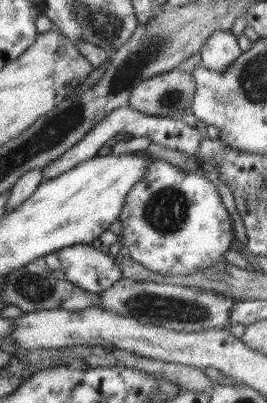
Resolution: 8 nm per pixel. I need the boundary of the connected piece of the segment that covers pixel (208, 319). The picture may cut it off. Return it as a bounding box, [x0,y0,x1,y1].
[97,277,237,333]

